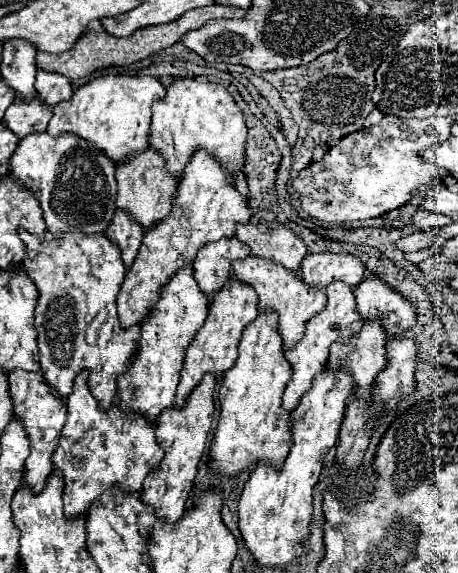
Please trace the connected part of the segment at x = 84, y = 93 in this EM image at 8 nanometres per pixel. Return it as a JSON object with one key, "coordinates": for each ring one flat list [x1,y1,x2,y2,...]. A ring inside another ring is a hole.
{"coordinates":[[106,74,96,76,88,84,74,90,68,102,54,106,54,116,48,124,48,134,58,136,72,132,86,138,92,146,100,148,114,162,122,162,128,154,144,150,148,146,150,134,150,106,154,100,166,96,166,88,158,78,152,76,126,76,126,74]]}

